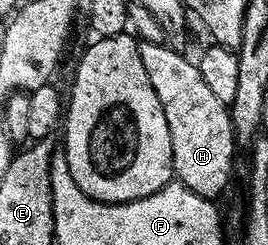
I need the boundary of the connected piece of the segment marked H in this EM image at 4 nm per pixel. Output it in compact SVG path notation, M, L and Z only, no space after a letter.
M141 43L140 49L143 69L147 69L151 89L155 89L159 105L163 105L163 117L167 117L176 182L187 185L199 197L216 200L233 179L233 154L239 150L229 107L211 93L196 62L184 59L173 45Z

